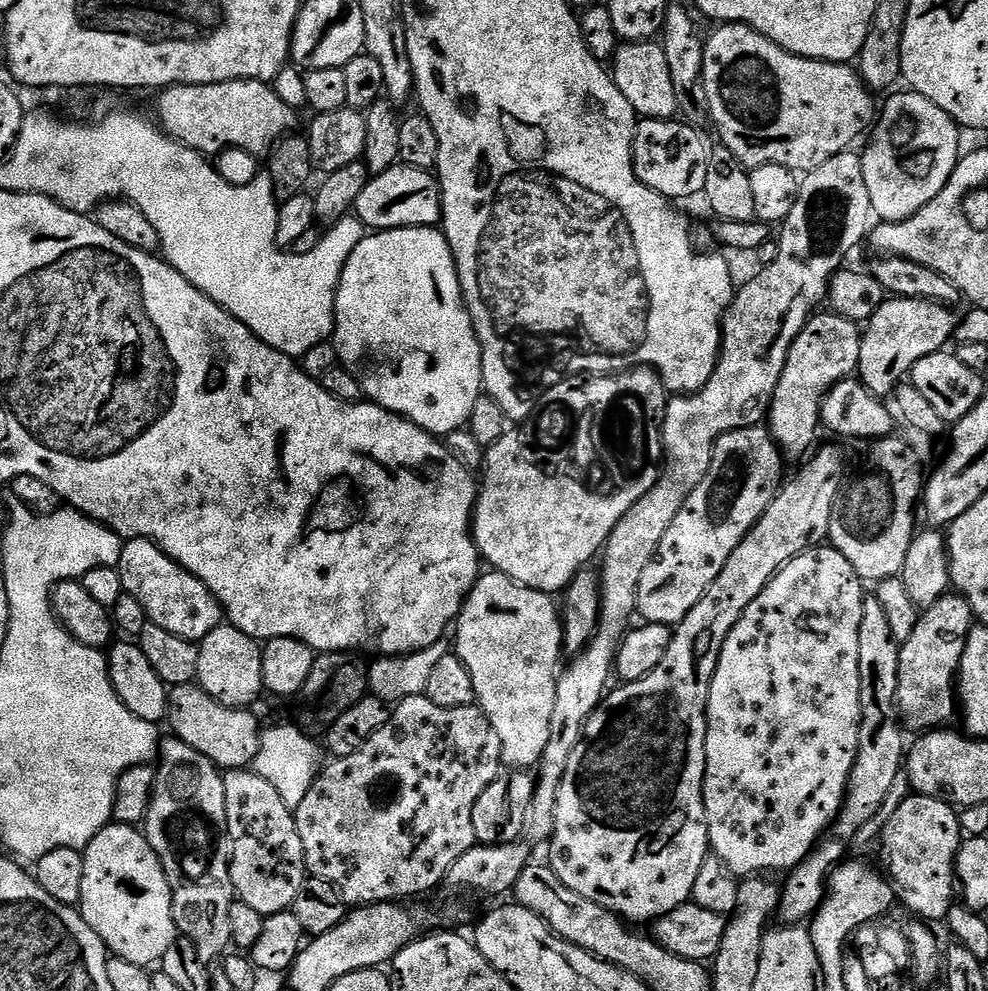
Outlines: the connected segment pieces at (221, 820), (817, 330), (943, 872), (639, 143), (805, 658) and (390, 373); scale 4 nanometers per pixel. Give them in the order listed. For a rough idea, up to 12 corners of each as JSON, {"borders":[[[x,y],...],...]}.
{"borders":[[[161,739],[142,831],[177,933],[232,944],[221,769]],[[813,315],[766,413],[789,461],[817,447],[820,405],[859,369],[859,325]],[[909,794],[880,833],[895,895],[924,920],[958,900],[960,812]],[[641,119],[632,168],[669,202],[699,197],[710,151],[693,125]],[[831,546],[710,682],[708,846],[797,868],[844,805],[865,581]],[[373,231],[336,291],[339,367],[437,438],[482,394],[443,231]]]}

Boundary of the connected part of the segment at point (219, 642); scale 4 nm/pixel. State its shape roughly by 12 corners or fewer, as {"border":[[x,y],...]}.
{"border":[[227,622],[199,641],[196,680],[222,706],[264,692],[261,645]]}

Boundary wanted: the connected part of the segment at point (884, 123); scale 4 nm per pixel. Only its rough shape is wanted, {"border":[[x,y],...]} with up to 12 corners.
{"border":[[889,95],[860,156],[873,213],[918,214],[962,152],[956,121]]}

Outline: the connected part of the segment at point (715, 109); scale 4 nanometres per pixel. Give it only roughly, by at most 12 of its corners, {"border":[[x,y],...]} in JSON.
{"border":[[745,24],[704,40],[711,127],[807,174],[869,131],[855,67]]}

